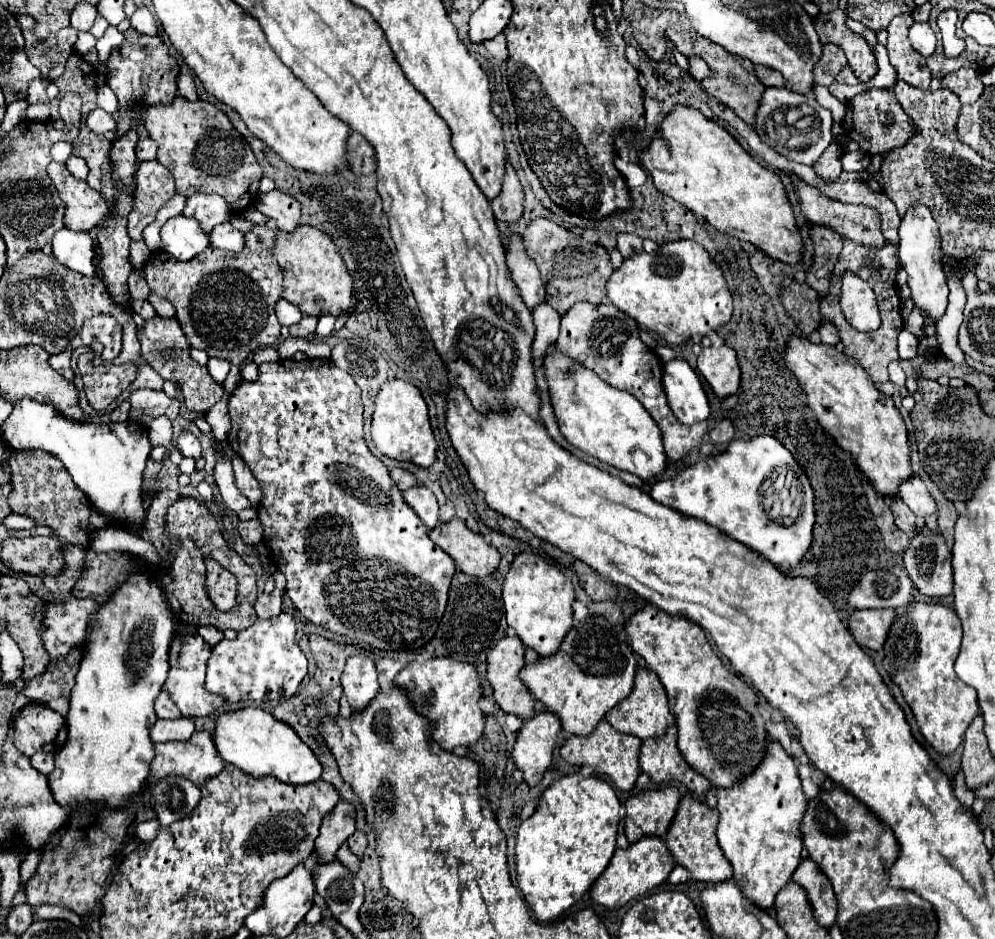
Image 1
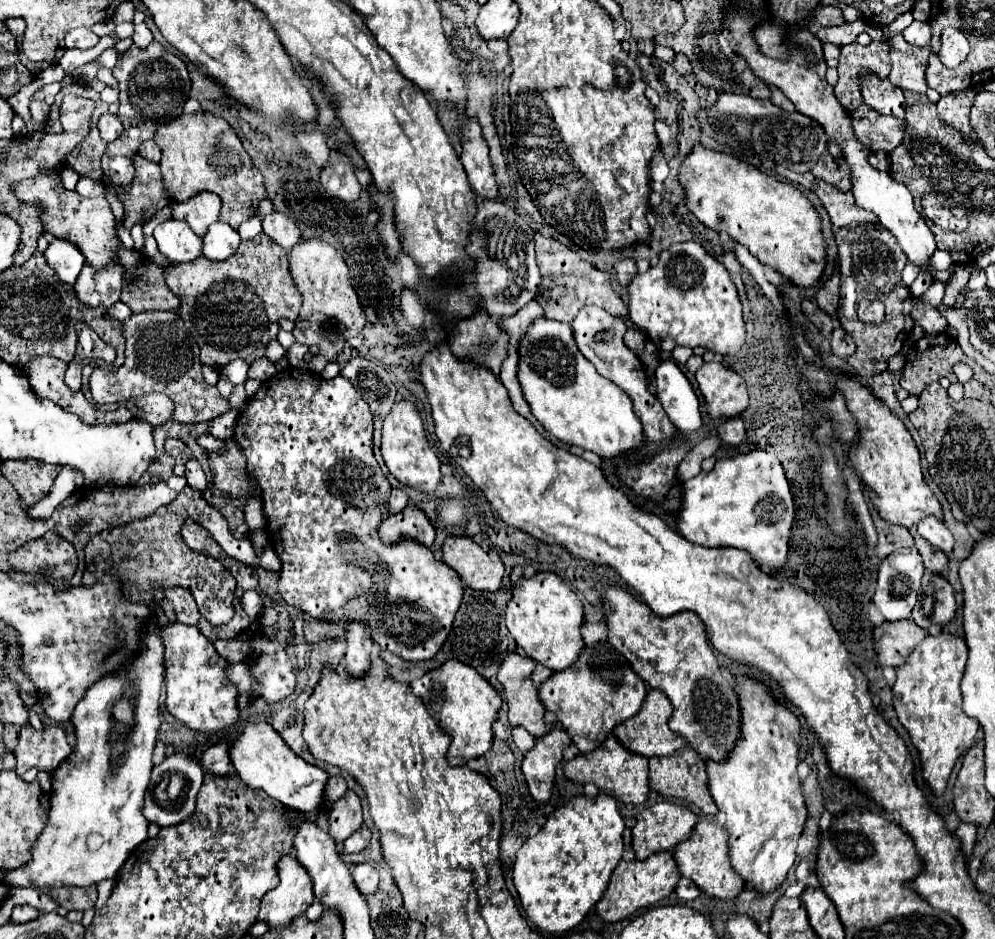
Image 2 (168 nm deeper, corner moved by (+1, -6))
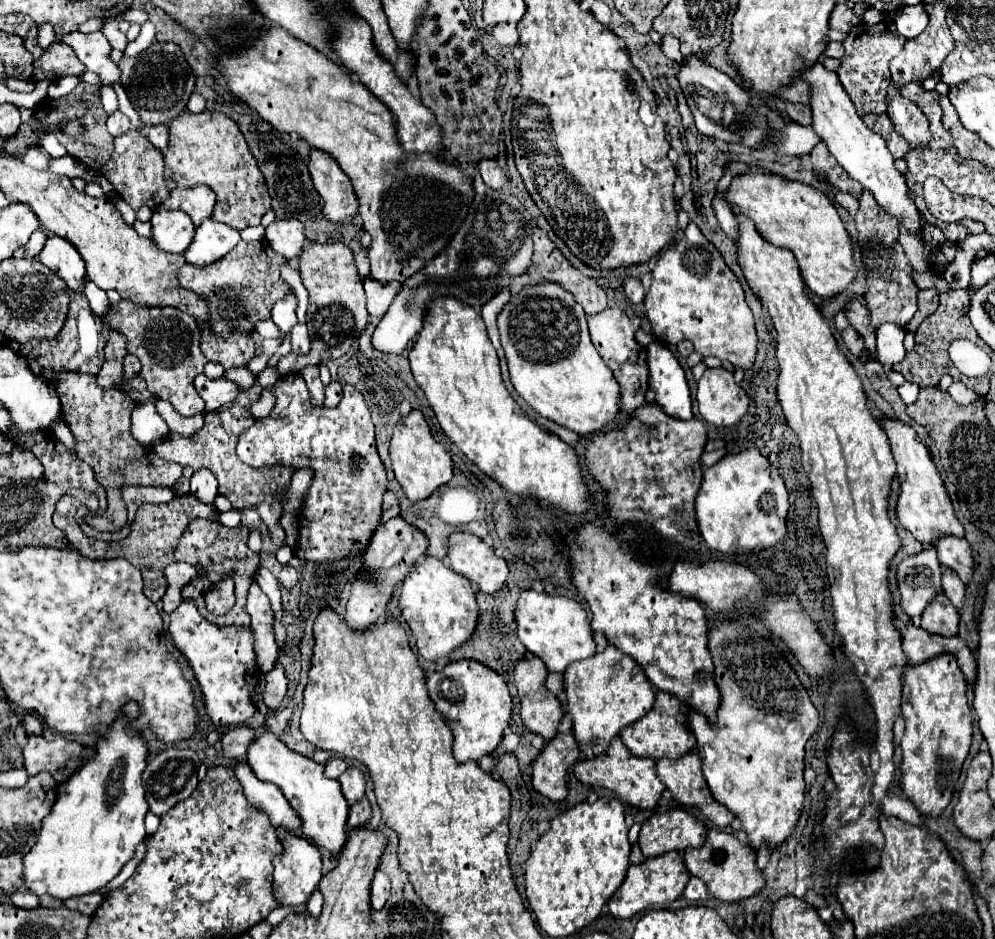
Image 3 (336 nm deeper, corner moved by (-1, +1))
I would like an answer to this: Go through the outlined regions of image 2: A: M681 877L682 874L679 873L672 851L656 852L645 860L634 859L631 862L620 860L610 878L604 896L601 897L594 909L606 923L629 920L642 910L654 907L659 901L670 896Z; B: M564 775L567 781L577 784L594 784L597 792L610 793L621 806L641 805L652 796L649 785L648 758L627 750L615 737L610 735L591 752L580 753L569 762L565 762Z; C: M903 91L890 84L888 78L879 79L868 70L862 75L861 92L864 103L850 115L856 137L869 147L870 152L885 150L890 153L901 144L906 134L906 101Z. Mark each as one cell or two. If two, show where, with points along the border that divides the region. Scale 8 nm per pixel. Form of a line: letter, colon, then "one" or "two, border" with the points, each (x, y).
A: one
B: one
C: two, border (864, 103), (866, 102), (880, 113), (894, 115), (903, 120)

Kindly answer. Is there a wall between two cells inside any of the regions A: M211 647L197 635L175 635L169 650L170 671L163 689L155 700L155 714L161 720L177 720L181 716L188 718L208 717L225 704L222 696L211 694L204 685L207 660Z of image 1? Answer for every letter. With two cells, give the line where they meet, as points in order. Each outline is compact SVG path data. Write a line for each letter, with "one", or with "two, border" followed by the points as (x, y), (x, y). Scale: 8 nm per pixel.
A: two, border (162, 689), (166, 691), (181, 715)

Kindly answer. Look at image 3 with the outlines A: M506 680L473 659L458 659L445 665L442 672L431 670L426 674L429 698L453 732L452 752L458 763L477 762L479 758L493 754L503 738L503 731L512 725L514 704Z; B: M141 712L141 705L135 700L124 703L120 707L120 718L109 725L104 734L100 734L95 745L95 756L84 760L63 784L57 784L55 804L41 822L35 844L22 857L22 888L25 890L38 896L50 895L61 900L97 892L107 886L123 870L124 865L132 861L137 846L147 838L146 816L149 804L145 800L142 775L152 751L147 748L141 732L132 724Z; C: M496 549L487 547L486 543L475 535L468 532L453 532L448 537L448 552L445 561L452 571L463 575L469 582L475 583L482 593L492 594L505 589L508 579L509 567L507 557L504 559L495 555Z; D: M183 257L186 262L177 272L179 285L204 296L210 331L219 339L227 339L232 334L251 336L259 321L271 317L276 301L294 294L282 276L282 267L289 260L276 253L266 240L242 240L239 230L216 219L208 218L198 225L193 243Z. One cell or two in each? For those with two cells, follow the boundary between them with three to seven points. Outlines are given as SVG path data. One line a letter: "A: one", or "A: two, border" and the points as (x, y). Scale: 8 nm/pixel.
A: one
B: one
C: one
D: two, border (242, 240), (220, 258), (208, 264), (197, 265), (186, 262)

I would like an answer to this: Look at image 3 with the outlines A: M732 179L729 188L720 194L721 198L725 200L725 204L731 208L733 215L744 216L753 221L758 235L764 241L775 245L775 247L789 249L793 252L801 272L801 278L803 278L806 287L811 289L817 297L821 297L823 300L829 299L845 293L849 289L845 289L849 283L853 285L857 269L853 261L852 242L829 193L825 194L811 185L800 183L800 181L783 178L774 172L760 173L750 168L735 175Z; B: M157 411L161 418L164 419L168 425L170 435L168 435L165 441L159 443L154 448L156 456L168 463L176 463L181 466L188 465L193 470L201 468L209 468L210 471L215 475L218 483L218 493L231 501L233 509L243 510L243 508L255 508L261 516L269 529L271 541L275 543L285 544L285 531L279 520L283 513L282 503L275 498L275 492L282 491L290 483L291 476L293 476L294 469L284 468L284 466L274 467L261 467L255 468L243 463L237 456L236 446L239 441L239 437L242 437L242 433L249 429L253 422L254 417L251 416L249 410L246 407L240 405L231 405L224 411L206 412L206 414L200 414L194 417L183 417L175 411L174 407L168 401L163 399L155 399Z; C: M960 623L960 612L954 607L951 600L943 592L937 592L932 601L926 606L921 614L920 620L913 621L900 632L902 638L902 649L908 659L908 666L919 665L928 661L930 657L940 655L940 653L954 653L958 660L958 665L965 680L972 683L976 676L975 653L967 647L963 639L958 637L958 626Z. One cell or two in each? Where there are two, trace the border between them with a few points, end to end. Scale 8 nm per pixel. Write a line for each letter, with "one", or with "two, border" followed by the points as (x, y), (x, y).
A: one
B: two, border (204, 414), (203, 425), (195, 434), (181, 436), (176, 432), (170, 432)
C: two, border (918, 622), (922, 628), (929, 632), (957, 636)

